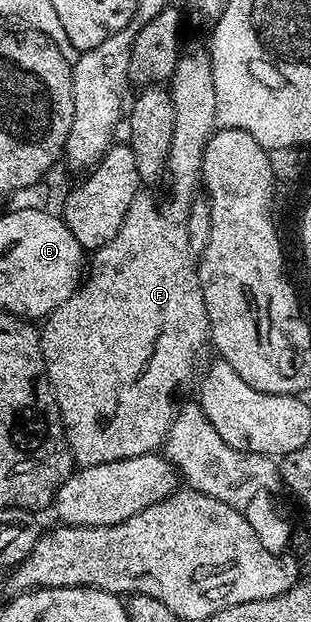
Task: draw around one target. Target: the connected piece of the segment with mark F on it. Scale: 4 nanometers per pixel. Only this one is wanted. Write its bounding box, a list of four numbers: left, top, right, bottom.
[40,43,217,468]

